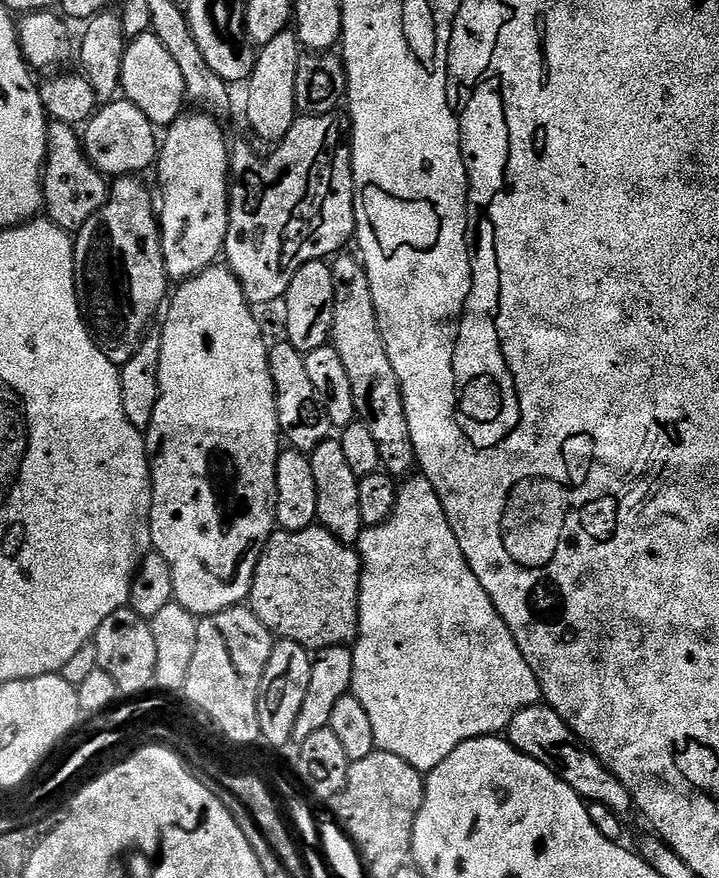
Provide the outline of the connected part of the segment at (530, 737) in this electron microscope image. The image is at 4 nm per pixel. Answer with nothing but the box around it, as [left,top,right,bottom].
[506,702,633,814]

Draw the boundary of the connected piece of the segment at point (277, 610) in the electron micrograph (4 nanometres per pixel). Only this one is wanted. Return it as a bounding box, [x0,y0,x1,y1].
[246,526,360,650]

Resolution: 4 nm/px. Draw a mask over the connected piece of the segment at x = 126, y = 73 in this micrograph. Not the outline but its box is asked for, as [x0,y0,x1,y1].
[120,30,185,126]

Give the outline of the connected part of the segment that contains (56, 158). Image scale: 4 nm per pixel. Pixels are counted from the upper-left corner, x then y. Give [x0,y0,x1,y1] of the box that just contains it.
[44,120,109,234]

